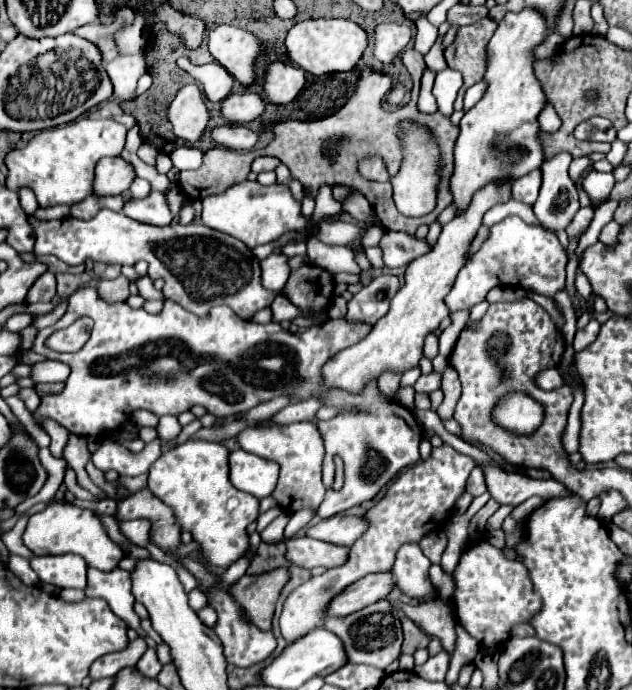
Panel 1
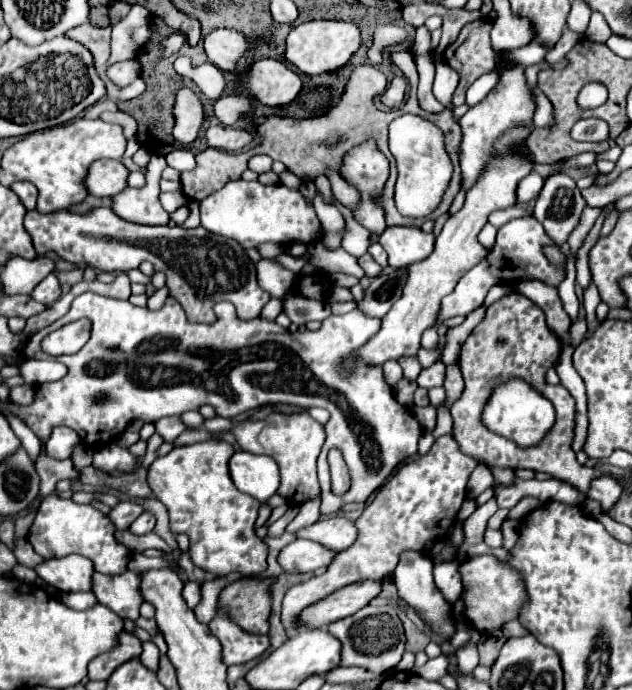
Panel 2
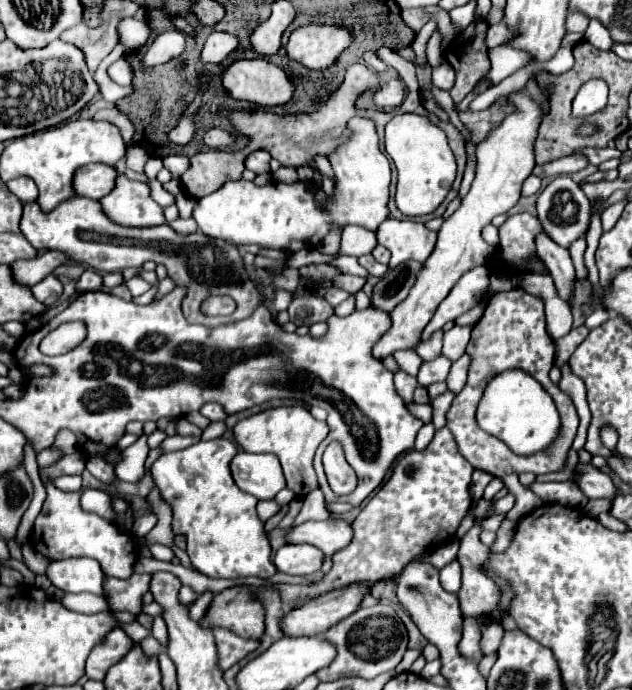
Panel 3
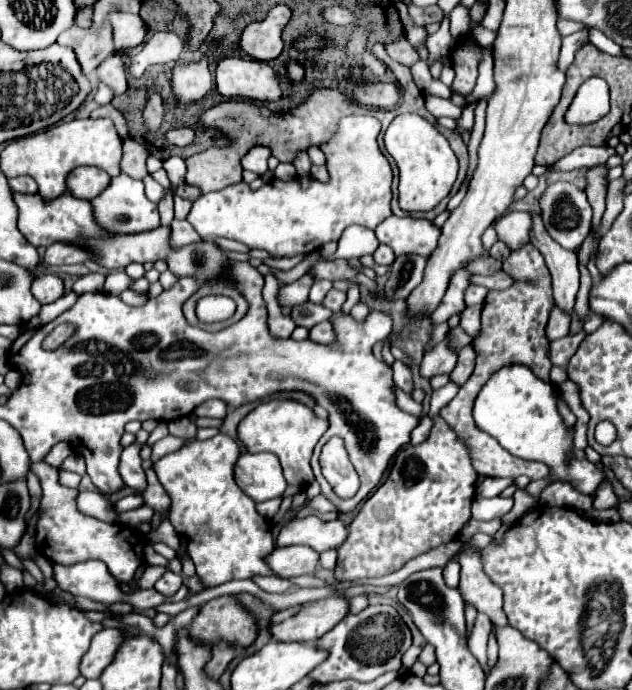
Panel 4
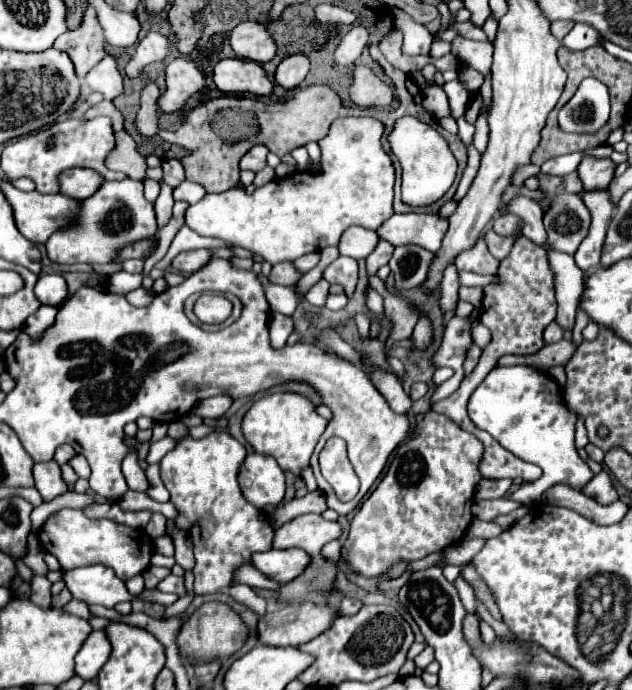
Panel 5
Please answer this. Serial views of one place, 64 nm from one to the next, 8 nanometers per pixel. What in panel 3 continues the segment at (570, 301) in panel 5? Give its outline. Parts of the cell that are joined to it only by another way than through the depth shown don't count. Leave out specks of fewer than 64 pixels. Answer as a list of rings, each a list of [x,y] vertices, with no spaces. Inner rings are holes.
[[[540,232],[536,236],[536,254],[546,264],[558,296],[564,302],[570,302],[570,296],[574,294],[574,288],[576,288],[576,270],[574,270],[570,252],[558,246],[556,242],[552,242],[552,238],[548,238],[546,232]]]

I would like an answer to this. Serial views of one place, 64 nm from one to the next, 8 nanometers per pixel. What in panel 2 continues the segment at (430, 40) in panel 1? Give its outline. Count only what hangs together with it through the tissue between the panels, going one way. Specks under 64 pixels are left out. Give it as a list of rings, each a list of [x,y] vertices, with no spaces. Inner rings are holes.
[[[426,28],[416,30],[416,38],[414,38],[412,52],[414,54],[426,54],[428,52],[428,46],[430,46],[430,32],[426,32]]]

